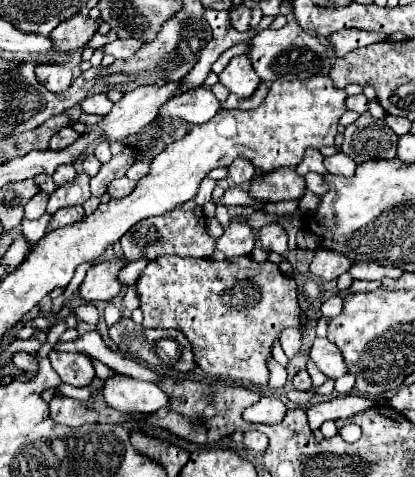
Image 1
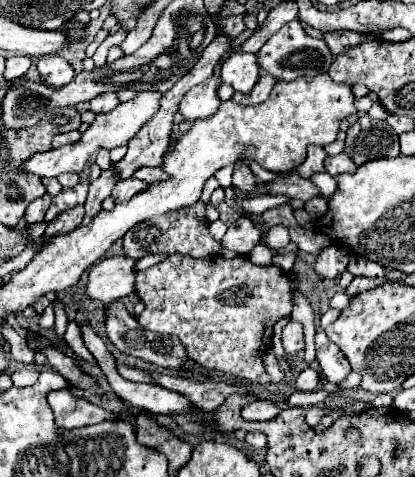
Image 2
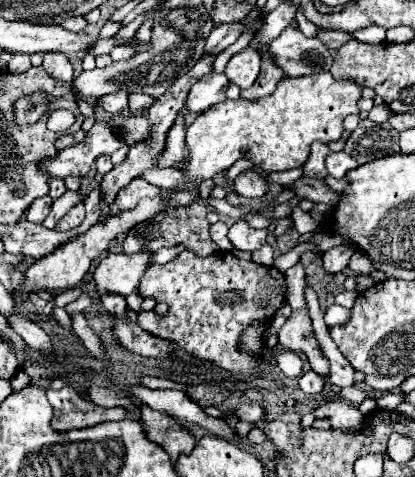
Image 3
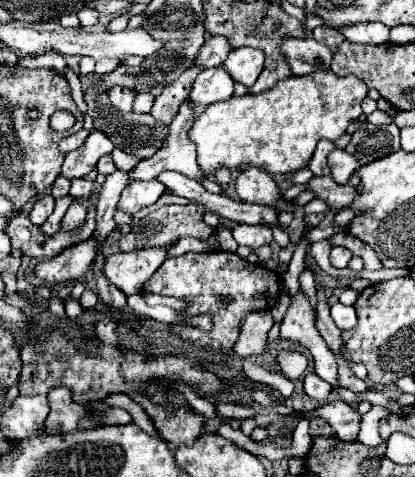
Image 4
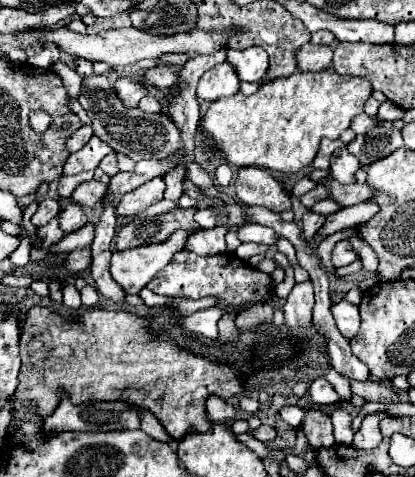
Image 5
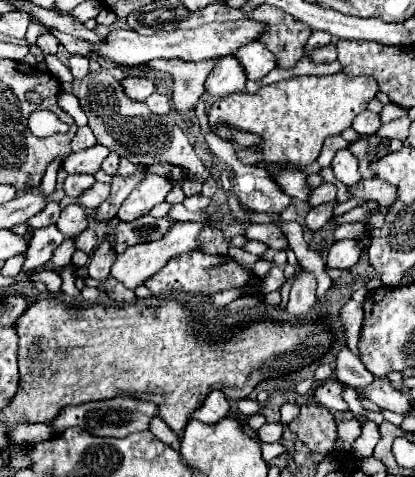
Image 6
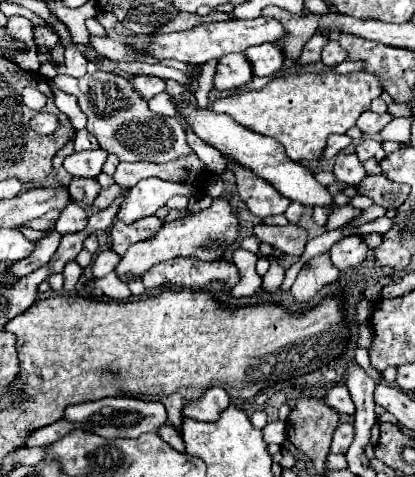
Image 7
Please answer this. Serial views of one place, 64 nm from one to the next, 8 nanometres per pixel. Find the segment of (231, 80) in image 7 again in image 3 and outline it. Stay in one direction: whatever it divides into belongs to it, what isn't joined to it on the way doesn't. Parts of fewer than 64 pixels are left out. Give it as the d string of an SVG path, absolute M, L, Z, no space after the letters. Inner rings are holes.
M210 72L206 76L202 76L190 90L188 94L188 102L186 108L190 112L206 112L208 108L212 108L214 104L222 102L226 98L226 88L230 86L230 80L224 74L216 74Z

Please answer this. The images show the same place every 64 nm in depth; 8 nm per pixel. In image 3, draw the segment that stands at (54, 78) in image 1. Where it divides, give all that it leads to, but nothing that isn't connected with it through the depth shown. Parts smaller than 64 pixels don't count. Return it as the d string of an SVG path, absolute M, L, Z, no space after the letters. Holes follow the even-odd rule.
M46 53L43 55L42 66L50 76L56 76L56 80L72 80L72 64L61 53Z

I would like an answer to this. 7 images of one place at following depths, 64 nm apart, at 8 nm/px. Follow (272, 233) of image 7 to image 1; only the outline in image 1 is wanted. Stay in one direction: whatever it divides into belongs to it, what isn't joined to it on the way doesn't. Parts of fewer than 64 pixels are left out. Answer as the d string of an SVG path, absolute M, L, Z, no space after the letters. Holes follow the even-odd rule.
M234 220L226 232L216 240L216 250L222 250L226 258L238 258L248 256L254 248L256 234L244 220Z

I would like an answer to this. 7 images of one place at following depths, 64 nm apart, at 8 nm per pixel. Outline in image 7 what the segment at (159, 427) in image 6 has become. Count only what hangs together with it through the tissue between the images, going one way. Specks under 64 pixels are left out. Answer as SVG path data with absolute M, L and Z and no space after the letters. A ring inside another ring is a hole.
M164 426L160 428L160 436L178 452L186 452L186 444L182 440L182 434L180 434L180 428L174 428L174 426Z

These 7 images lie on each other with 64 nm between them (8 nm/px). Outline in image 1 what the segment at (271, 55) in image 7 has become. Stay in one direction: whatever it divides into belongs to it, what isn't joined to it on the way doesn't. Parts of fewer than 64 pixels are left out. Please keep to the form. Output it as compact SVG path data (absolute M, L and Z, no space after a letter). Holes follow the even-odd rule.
M236 56L230 60L230 64L218 74L220 82L234 94L238 96L250 96L258 84L260 78L256 74L256 70L252 68L252 62L248 60L248 56Z

